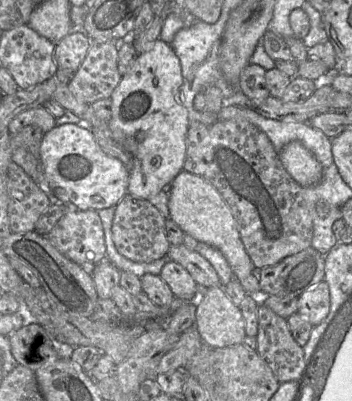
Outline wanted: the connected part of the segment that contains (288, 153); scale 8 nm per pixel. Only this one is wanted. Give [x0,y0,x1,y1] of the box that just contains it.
[278,141,322,187]

